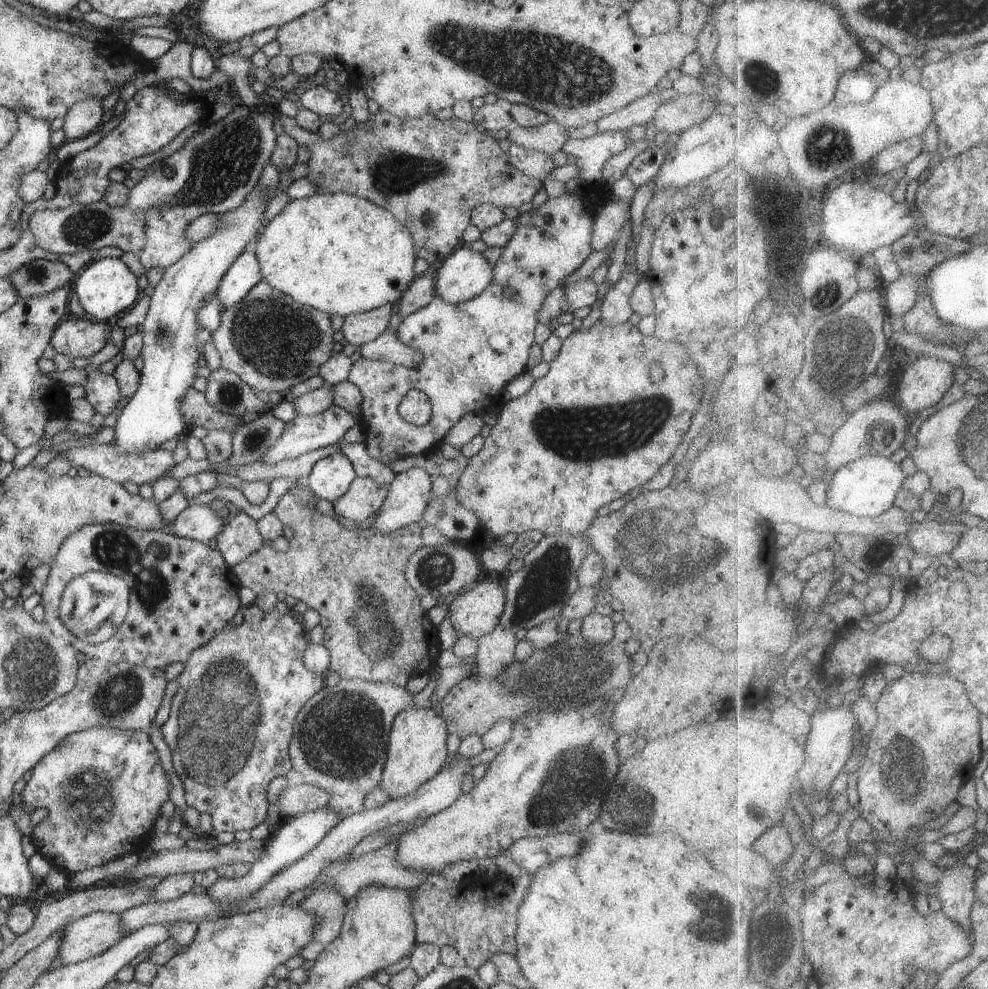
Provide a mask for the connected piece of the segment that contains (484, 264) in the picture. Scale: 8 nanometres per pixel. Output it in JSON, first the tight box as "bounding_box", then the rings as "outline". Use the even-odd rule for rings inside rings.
{"bounding_box":[435,244,494,304],"outline":[[[462,244],[439,266],[435,296],[450,304],[470,301],[492,284],[492,276],[494,266],[484,255]]]}

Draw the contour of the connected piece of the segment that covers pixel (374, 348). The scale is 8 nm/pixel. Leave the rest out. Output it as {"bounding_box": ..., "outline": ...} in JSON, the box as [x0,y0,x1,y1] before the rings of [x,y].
{"bounding_box":[360,331,422,368],"outline":[[[385,331],[374,341],[362,345],[360,356],[372,361],[386,361],[406,368],[418,368],[422,364],[422,355],[418,349],[410,348],[398,338],[396,331]]]}

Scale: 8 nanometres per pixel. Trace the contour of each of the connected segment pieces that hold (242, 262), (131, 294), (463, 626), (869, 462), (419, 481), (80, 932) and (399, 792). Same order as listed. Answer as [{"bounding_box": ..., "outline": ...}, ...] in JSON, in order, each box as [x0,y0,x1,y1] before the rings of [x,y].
[{"bounding_box":[216,249,262,309],"outline":[[[249,249],[240,254],[228,268],[228,272],[222,276],[216,298],[221,302],[222,308],[228,309],[243,301],[248,292],[262,280],[260,264],[253,249]]]},{"bounding_box":[74,258,141,322],"outline":[[[102,258],[88,265],[75,276],[74,292],[86,311],[86,318],[94,322],[114,322],[121,315],[129,312],[140,300],[141,293],[136,276],[128,266],[118,258]]]},{"bounding_box":[446,575,505,640],"outline":[[[491,575],[450,602],[446,617],[458,638],[466,635],[478,640],[499,626],[505,608],[505,589],[500,581],[500,576]]]},{"bounding_box":[830,455,907,516],"outline":[[[881,455],[863,457],[850,462],[835,474],[834,482],[830,483],[834,485],[830,502],[832,506],[852,506],[852,512],[856,512],[856,516],[880,516],[884,512],[889,512],[896,504],[907,479],[902,464],[893,457]]]},{"bounding_box":[372,466,432,534],"outline":[[[414,466],[395,474],[388,496],[374,514],[372,528],[390,534],[410,524],[419,523],[432,497],[432,482],[422,468]]]},{"bounding_box":[56,912,121,966],"outline":[[[96,912],[64,928],[56,956],[62,961],[62,966],[78,964],[107,952],[121,939],[120,915]]]},{"bounding_box":[379,703,448,799],"outline":[[[409,703],[407,708],[398,712],[390,732],[388,756],[379,782],[390,799],[414,792],[444,770],[448,757],[448,735],[446,720],[438,716],[434,708],[417,708]]]}]

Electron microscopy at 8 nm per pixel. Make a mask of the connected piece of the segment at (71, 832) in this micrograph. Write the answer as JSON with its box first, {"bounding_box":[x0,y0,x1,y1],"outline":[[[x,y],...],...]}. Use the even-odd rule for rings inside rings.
{"bounding_box":[17,728,170,875],"outline":[[[92,728],[62,740],[34,766],[32,778],[21,783],[17,800],[23,811],[46,808],[46,816],[32,832],[37,852],[52,867],[74,875],[95,866],[106,865],[126,854],[144,852],[155,836],[154,826],[160,808],[170,801],[170,778],[164,772],[158,752],[144,730]]]}

